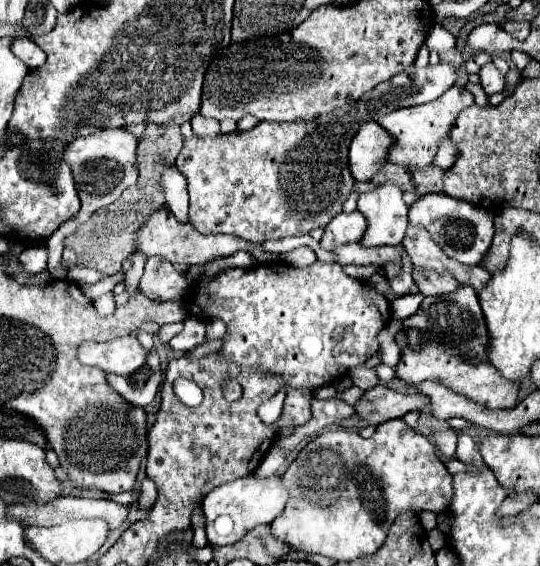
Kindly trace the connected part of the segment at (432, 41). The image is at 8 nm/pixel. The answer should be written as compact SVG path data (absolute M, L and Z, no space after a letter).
M438 23L430 29L430 33L426 37L426 47L430 51L436 51L436 53L446 53L454 45L456 45L456 37L450 31L446 31L442 25L438 25Z

